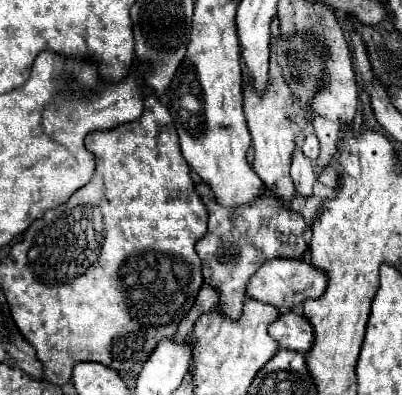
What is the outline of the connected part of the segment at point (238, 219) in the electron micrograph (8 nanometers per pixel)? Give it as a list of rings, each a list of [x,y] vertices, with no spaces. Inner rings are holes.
[[[206,183],[196,185],[196,193],[208,207],[208,233],[196,243],[196,251],[202,259],[204,281],[220,289],[220,303],[226,313],[236,319],[242,313],[246,301],[246,285],[250,277],[270,259],[298,259],[308,249],[304,239],[306,223],[300,213],[288,209],[280,199],[262,195],[250,205],[240,205],[240,209],[224,209],[214,201],[214,193]]]

